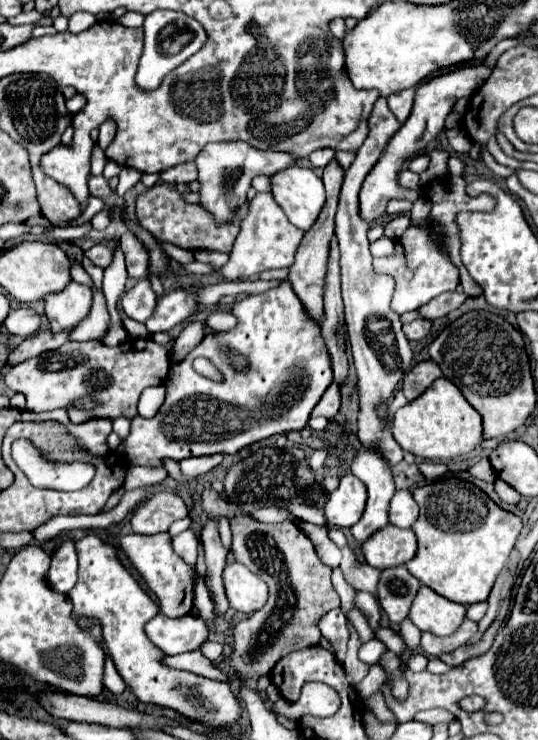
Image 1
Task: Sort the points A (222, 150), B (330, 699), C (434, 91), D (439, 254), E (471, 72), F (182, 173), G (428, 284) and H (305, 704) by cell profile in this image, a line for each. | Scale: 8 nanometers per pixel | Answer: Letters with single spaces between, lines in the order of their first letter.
A
B H
C E
D G
F

